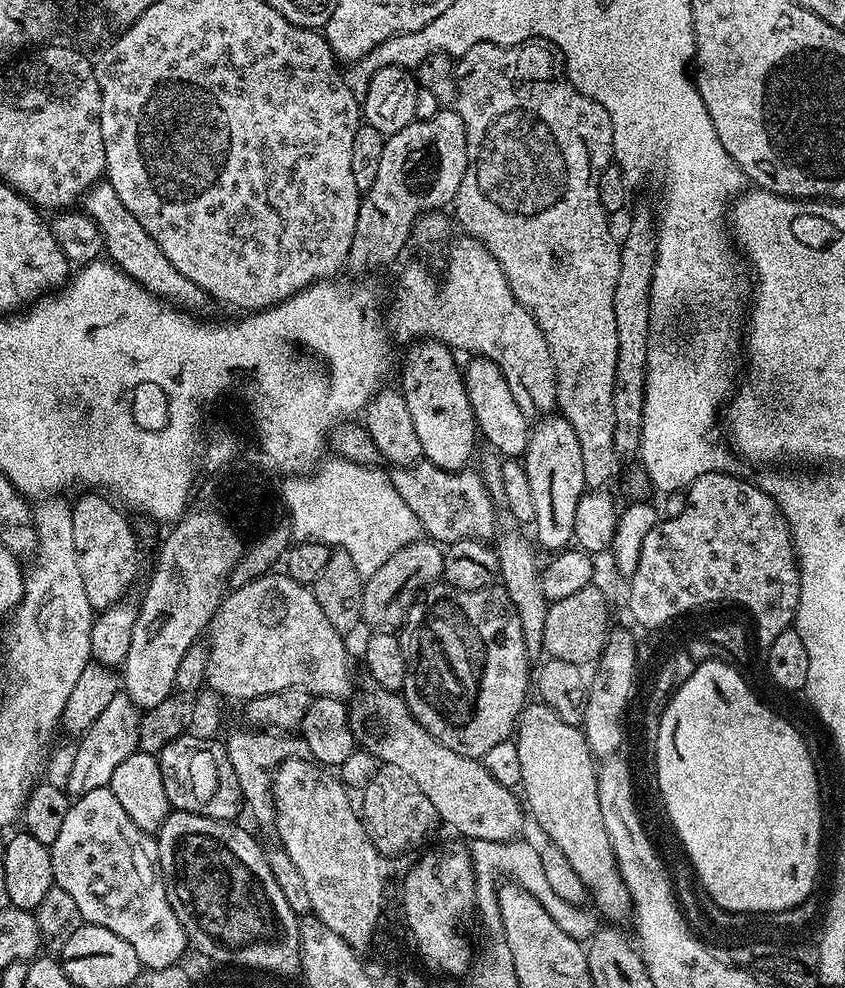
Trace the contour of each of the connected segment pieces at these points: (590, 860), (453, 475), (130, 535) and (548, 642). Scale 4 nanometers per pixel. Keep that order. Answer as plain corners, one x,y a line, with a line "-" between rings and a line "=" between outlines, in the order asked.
542,702
535,703
529,703
520,713
518,731
514,736
518,759
522,761
520,783
527,811
548,835
550,843
566,854
567,861
587,888
595,911
601,917
609,916
612,919
609,921
620,922
616,920
629,915
632,899
622,882
610,846
610,834
606,834
602,822
602,806
598,806
597,761
577,725
562,722
554,710
=
421,458
418,463
411,464
409,468
392,468
390,472
394,490
402,494
402,502
414,510
414,518
418,518
420,527
425,537
447,546
456,540
483,540
491,541
498,532
498,517
494,507
492,496
488,493
486,482
483,481
479,471
461,470
447,472
438,466
431,464
429,460
=
96,490
85,491
85,496
80,497
76,504
75,502
71,505
72,510
72,525
74,526
74,550
78,550
78,571
82,574
82,583
86,586
86,598
90,598
90,606
93,610
103,610
110,608
115,604
119,604
121,600
125,599
129,595
128,592
132,588
132,583
136,580
136,575
140,572
140,548
136,545
136,532
132,529
132,524
107,500
107,495
101,494
=
589,586
561,600
549,603
546,614
543,651
553,660
574,662
581,666
595,665
608,641
608,600
597,586

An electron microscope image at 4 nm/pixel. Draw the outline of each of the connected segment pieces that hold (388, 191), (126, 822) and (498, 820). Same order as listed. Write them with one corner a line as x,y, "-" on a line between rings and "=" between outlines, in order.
441,110
438,114
434,114
434,118
426,118
425,120
415,119
402,130
398,130
394,135
387,137
384,142
384,149
382,150
382,159
380,165
378,165
378,174
374,177
374,186
370,186
370,190
363,193
360,198
358,226
354,226
354,242
350,246
347,267
349,269
353,268
356,272
368,272
371,268
384,268
387,264
394,263
399,258
400,251
406,246
407,248
409,247
412,238
412,227
415,226
416,220
423,216
424,213
447,209
447,204
449,207
455,201
458,194
458,186
462,186
462,174
466,174
467,165
466,126
462,122
462,118
454,110
=
111,788
90,790
90,794
82,794
72,800
70,814
66,814
62,830
58,838
54,838
50,851
54,884
71,895
78,906
83,923
114,930
118,938
126,938
126,942
134,946
145,969
170,968
183,961
180,959
183,958
184,951
189,951
190,948
188,935
168,901
164,873
160,871
158,846
153,833
143,832
141,828
134,826
130,814
126,814
122,802
114,798
=
372,686
369,689
368,696
362,697
356,705
353,703
350,708
352,732
361,749
365,748
370,755
377,756
377,761
380,764
398,766
398,770
402,770
402,774
410,774
410,778
414,778
414,782
418,782
422,794
426,794
426,798
430,798
430,802
434,802
437,817
443,823
445,820
454,831
469,836
469,838
464,837
469,841
502,842
503,840
517,839
523,833
520,831
524,828
526,812
522,807
521,797
513,789
502,786
502,782
490,778
490,770
486,770
479,759
454,754
454,750
450,750
450,746
442,746
442,742
438,742
438,738
430,735
417,722
400,692
391,692
379,686

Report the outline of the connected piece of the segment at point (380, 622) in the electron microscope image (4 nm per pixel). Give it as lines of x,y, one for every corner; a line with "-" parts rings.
421,538
408,544
402,550
395,552
374,574
370,574
364,581
362,594
363,623
373,624
376,630
396,630
403,622
412,599
419,588
427,586
431,580
440,580
444,575
444,554
439,543
428,538

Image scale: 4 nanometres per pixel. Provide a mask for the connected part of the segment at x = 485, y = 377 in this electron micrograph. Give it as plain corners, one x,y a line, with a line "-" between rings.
483,358
469,359
469,364
463,365
464,385
466,394
470,398
472,413
476,419
479,435
489,444
493,453
504,458
523,457
528,445
530,418
522,414
518,402
514,402
514,394
510,394
510,385
502,376
502,370
494,362

